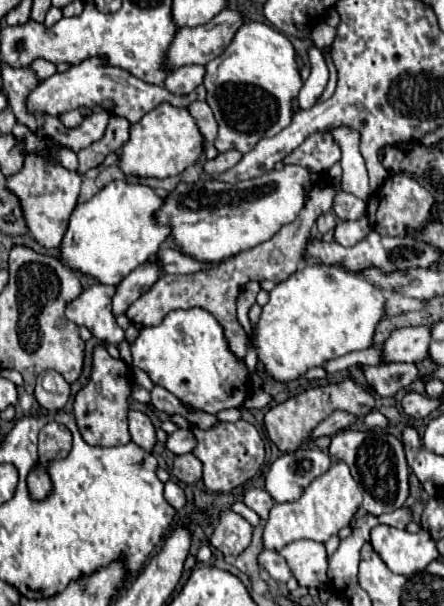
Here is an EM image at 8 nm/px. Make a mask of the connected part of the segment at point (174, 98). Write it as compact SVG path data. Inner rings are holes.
M93 57L83 61L81 65L71 67L65 73L55 73L49 79L41 81L27 99L27 111L33 115L55 115L59 117L65 111L73 111L77 107L103 107L111 115L121 115L129 119L129 123L137 123L145 113L153 111L161 103L171 103L175 107L189 107L193 101L205 99L205 87L195 87L189 95L173 95L167 89L159 85L149 85L131 73L119 69L119 67L103 67L101 59Z

